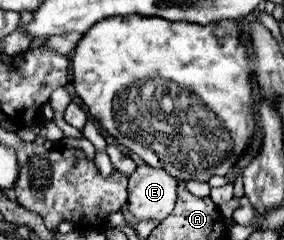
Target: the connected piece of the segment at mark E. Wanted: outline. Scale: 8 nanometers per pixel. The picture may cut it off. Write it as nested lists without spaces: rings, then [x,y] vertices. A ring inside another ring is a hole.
[[[143,164],[137,166],[136,171],[129,177],[128,181],[128,202],[131,214],[137,220],[163,220],[165,216],[169,216],[169,212],[175,206],[175,196],[177,196],[177,178],[171,178],[162,168],[155,168]]]

